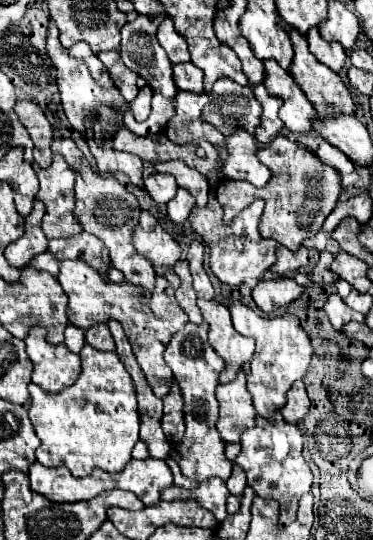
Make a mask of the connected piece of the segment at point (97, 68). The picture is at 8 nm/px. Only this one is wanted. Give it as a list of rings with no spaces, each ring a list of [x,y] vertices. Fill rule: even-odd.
[[[50,20],[48,34],[46,34],[46,52],[48,52],[52,64],[58,72],[56,84],[58,84],[58,90],[60,90],[62,108],[64,108],[70,124],[74,128],[78,128],[80,134],[84,136],[84,118],[88,118],[90,114],[96,114],[96,126],[94,126],[96,134],[94,134],[94,138],[98,142],[102,142],[104,136],[114,136],[114,132],[122,128],[122,116],[124,116],[124,110],[128,108],[128,104],[122,102],[124,98],[120,96],[118,88],[114,86],[108,70],[96,58],[96,54],[90,50],[90,46],[86,42],[82,42],[82,44],[74,44],[72,48],[64,48],[58,40],[58,28]],[[114,102],[122,102],[122,106],[118,106]]]

